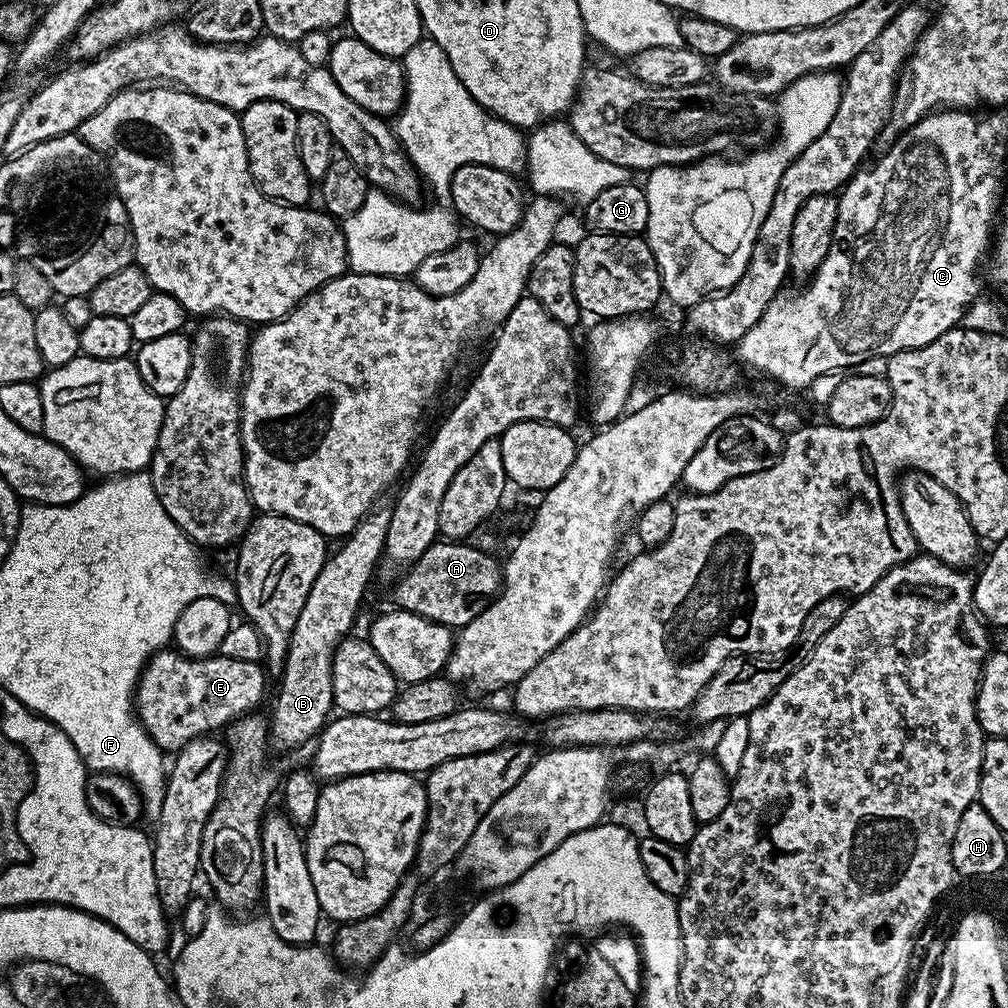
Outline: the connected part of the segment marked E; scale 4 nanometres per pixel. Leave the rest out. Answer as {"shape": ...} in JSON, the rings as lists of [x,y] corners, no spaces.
{"shape":[[[161,650],[154,652],[144,666],[134,693],[134,711],[136,719],[146,730],[146,734],[165,753],[175,754],[185,748],[191,740],[215,733],[215,728],[223,729],[241,716],[249,715],[264,700],[263,667],[254,661],[239,661],[237,658],[219,654],[193,658],[185,656],[179,650]]]}

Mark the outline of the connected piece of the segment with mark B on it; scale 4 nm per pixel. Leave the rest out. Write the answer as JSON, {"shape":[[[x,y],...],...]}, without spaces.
{"shape":[[[387,507],[379,508],[369,512],[341,543],[344,545],[329,555],[318,578],[314,578],[314,586],[310,586],[310,594],[306,594],[306,606],[295,613],[284,671],[278,676],[280,689],[270,711],[273,749],[296,748],[308,739],[311,741],[333,715],[332,657],[336,655],[336,645],[351,633],[348,631],[360,612],[360,603],[376,572],[376,563],[381,563],[386,534],[390,530],[392,513]]]}

